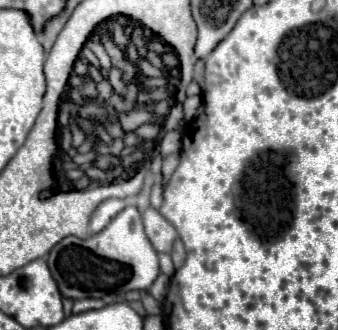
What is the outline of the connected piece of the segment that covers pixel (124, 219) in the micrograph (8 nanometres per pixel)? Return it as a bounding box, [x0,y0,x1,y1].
[48,206,160,304]

